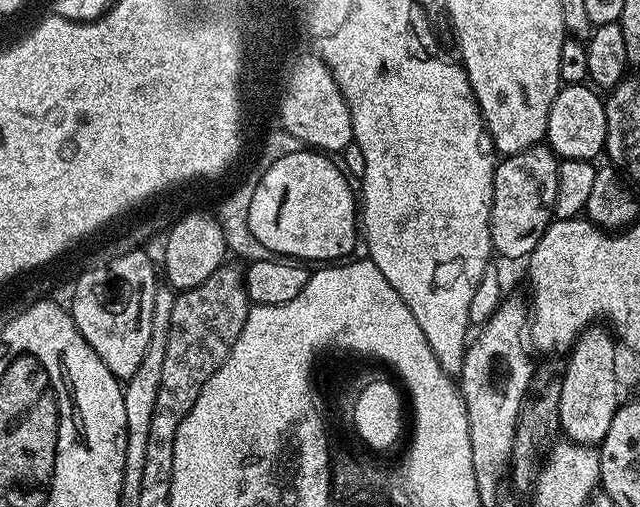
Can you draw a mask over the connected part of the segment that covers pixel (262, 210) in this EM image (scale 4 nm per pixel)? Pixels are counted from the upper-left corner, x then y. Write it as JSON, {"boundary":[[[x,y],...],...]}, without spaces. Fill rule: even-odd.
{"boundary":[[[304,149],[280,158],[270,168],[260,172],[251,200],[250,231],[260,244],[273,251],[274,256],[288,257],[293,261],[341,261],[354,254],[353,246],[359,243],[359,203],[354,188],[353,191],[349,188],[351,183],[345,171],[329,159],[332,158],[328,154],[316,149]]]}

